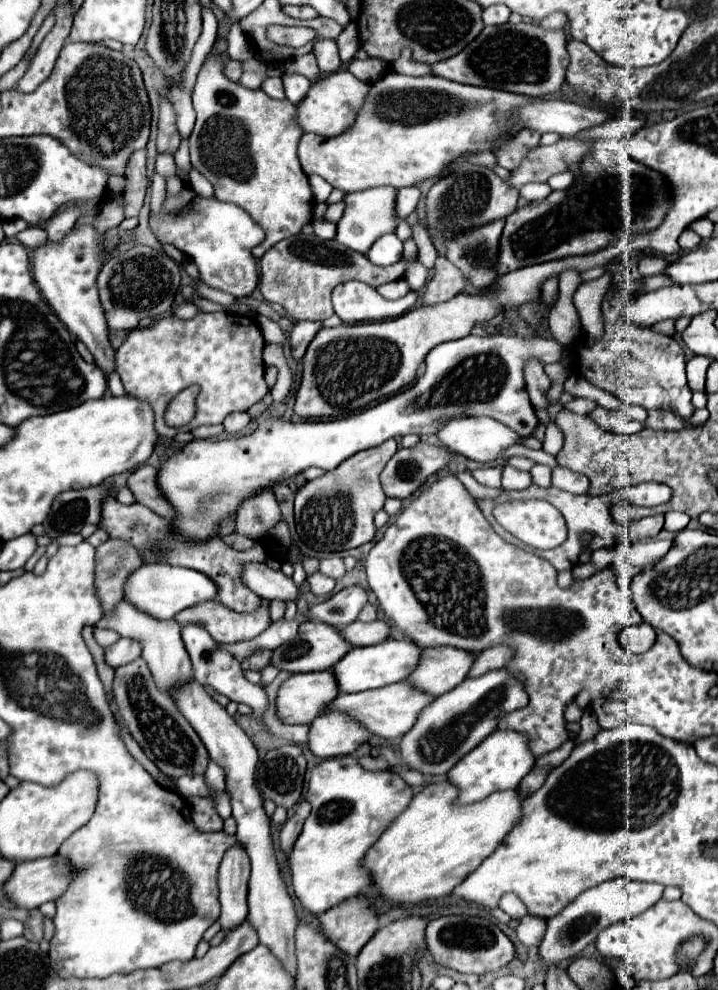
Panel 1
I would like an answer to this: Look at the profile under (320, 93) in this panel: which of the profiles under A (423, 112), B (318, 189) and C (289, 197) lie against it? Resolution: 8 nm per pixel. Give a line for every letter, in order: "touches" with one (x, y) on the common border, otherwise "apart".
A: touches (348, 127)
B: apart
C: touches (296, 121)

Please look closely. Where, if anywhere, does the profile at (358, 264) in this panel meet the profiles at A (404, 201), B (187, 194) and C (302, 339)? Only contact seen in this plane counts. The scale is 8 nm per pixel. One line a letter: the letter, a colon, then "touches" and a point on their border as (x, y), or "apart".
A: apart
B: touches (259, 275)
C: touches (308, 320)

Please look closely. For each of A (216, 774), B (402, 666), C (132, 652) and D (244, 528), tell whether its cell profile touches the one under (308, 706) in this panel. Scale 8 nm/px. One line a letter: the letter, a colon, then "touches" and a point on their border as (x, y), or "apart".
A: apart
B: touches (335, 680)
C: apart
D: apart

